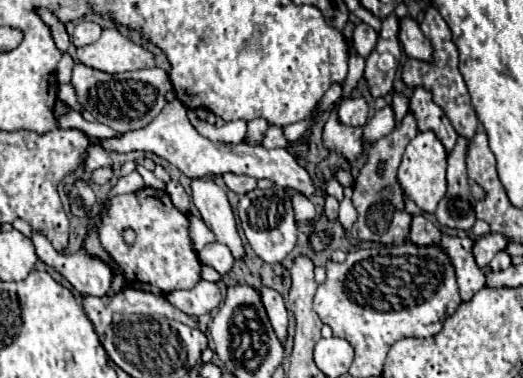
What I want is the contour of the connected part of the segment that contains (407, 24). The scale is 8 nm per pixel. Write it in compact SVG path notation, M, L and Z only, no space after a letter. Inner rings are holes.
M411 17L399 19L399 35L397 37L409 57L421 59L421 61L431 61L433 47L429 45L429 39L421 33L417 21L413 21Z

